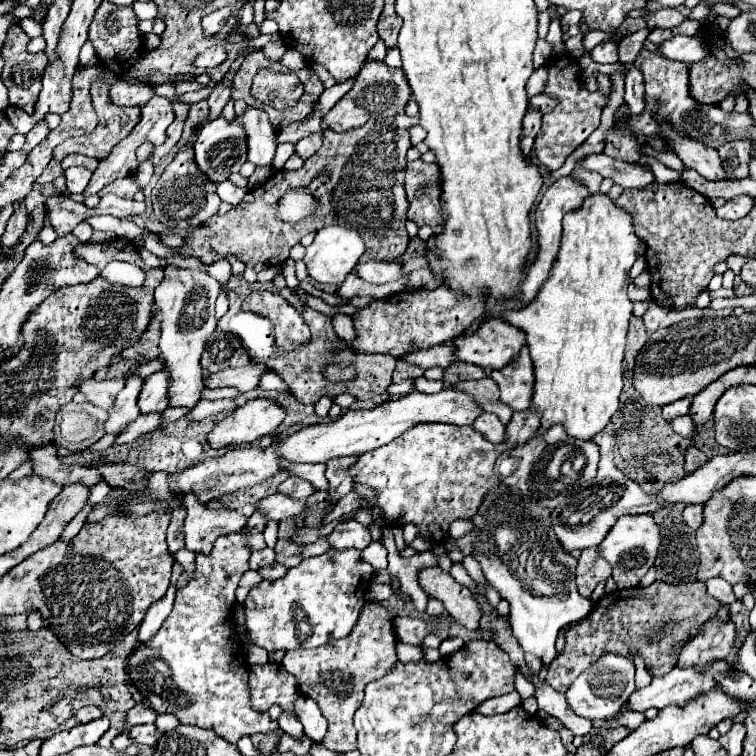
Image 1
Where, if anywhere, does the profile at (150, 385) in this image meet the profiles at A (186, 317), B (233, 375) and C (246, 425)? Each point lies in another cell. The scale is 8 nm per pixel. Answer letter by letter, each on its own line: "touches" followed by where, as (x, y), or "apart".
A: touches (169, 386)
B: apart
C: apart

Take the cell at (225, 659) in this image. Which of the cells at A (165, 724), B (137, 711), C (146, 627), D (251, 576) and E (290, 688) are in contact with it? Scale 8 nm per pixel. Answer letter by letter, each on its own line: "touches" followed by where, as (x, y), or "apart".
A: touches (172, 714)
B: touches (154, 710)
C: touches (162, 622)
D: touches (237, 586)
E: touches (249, 694)

